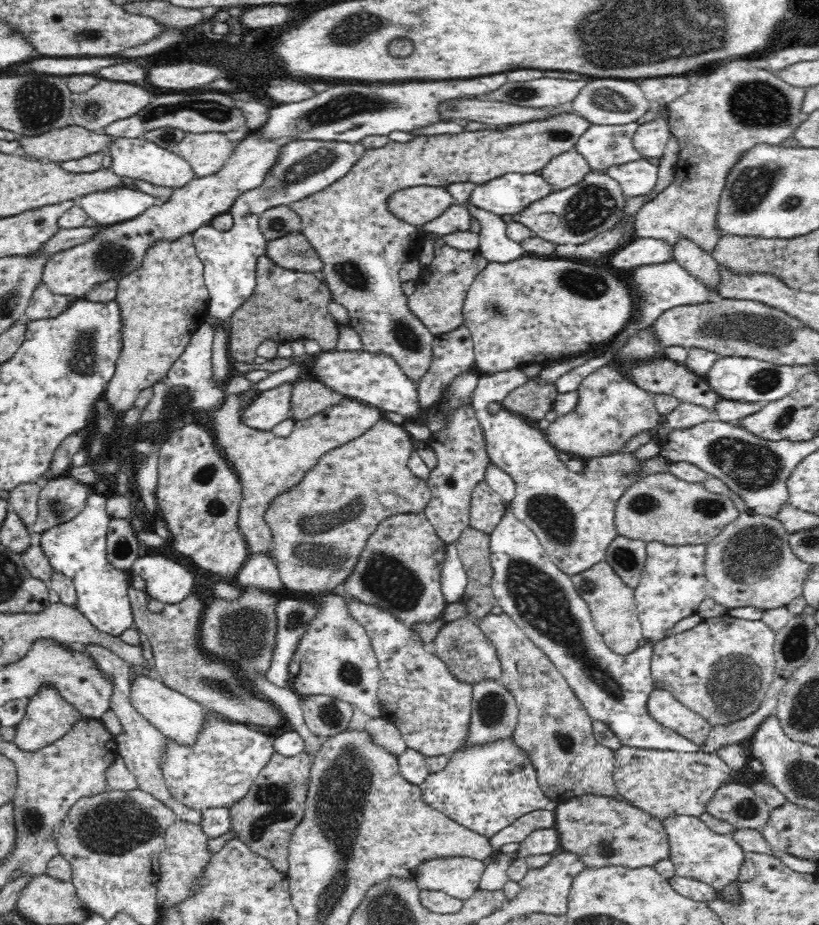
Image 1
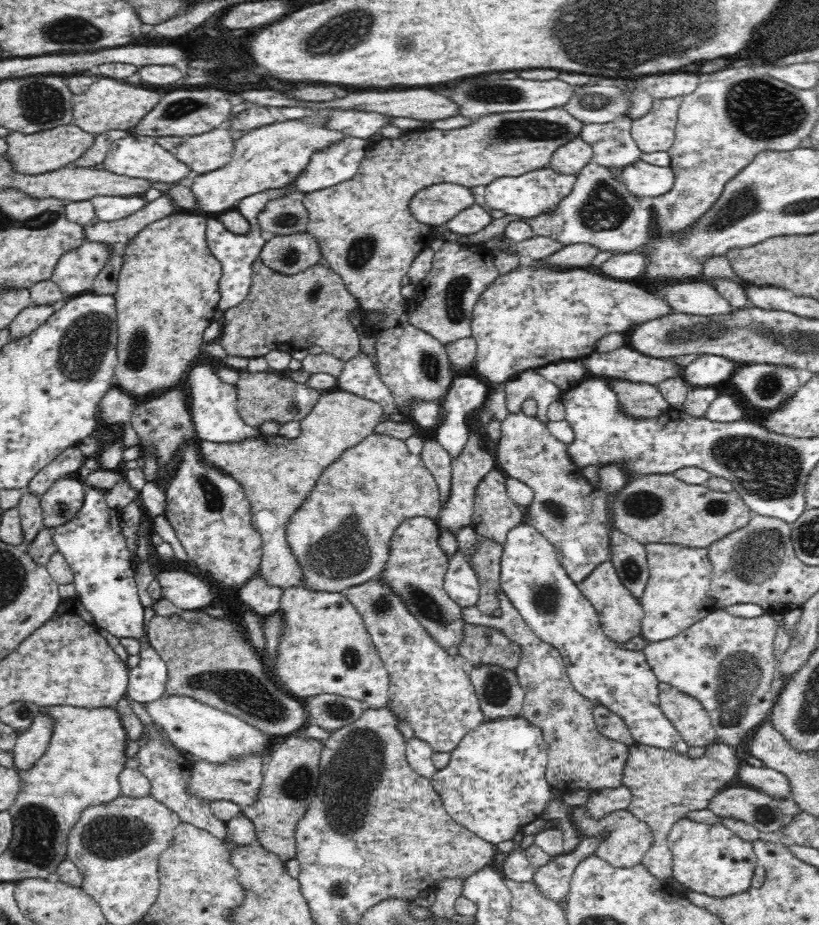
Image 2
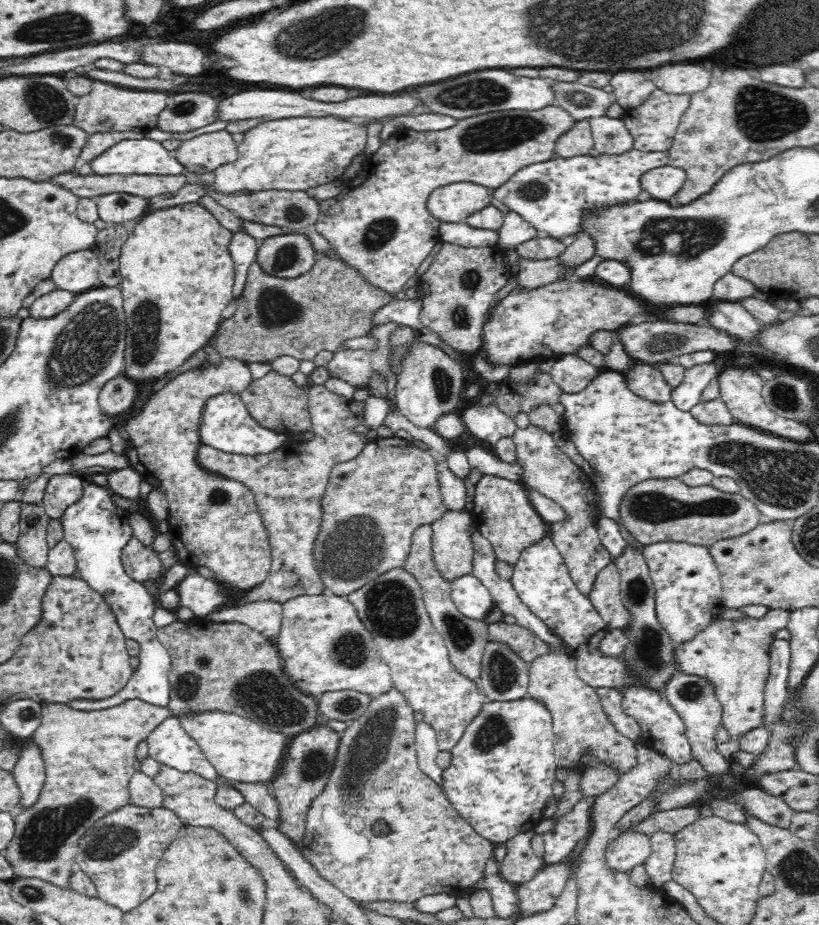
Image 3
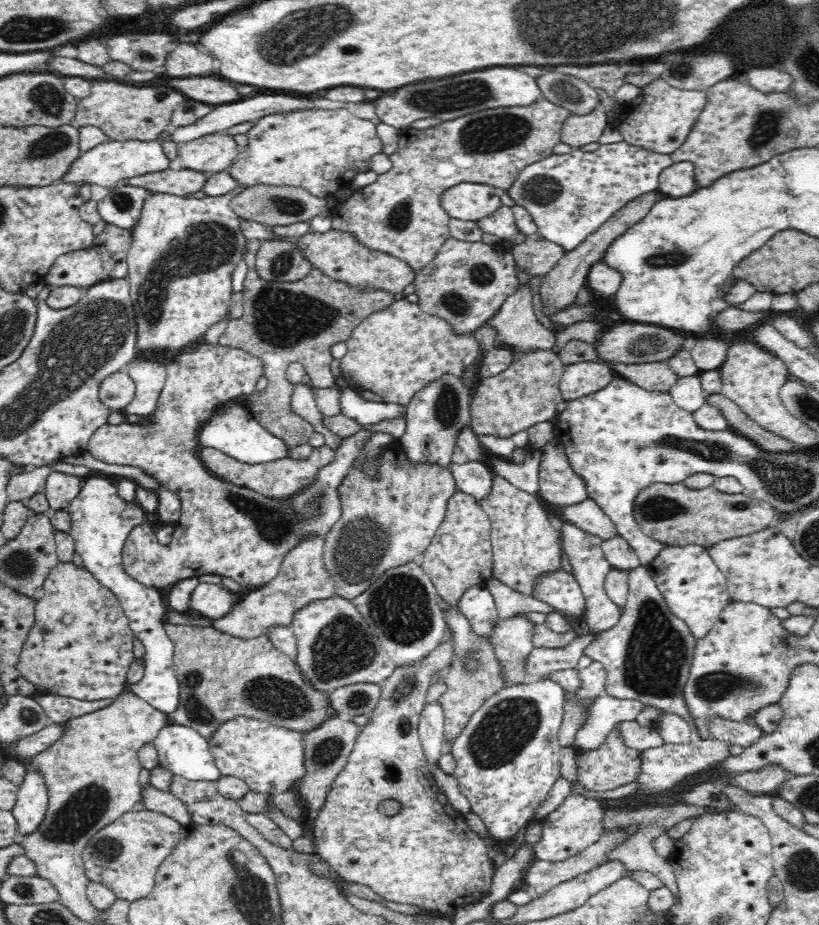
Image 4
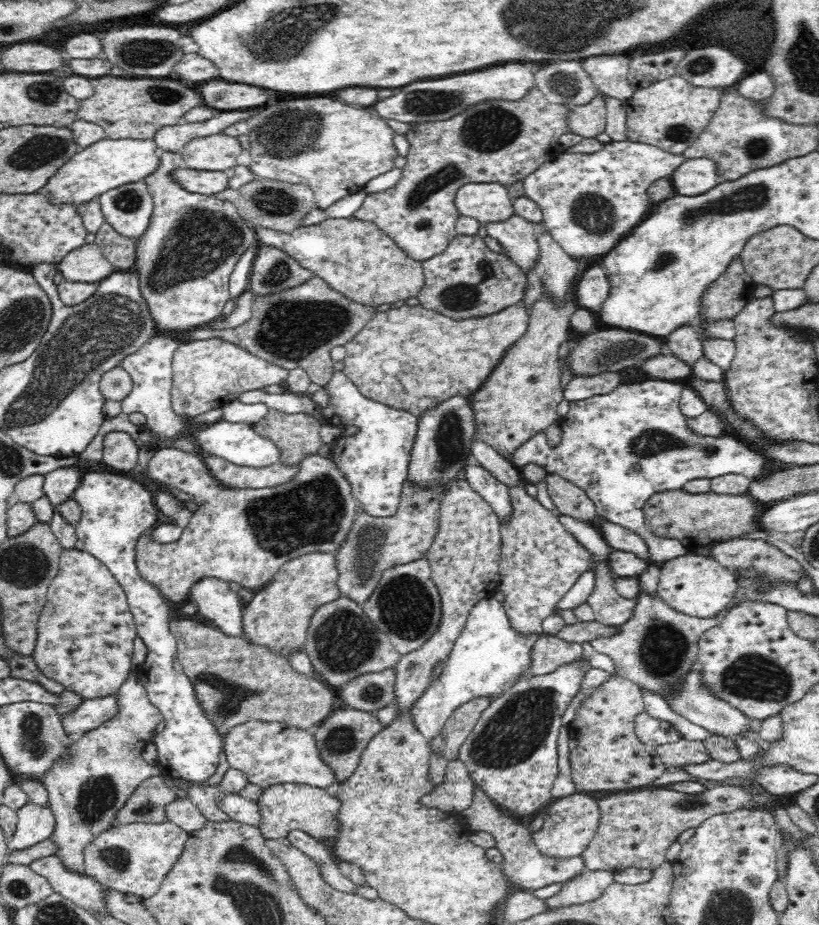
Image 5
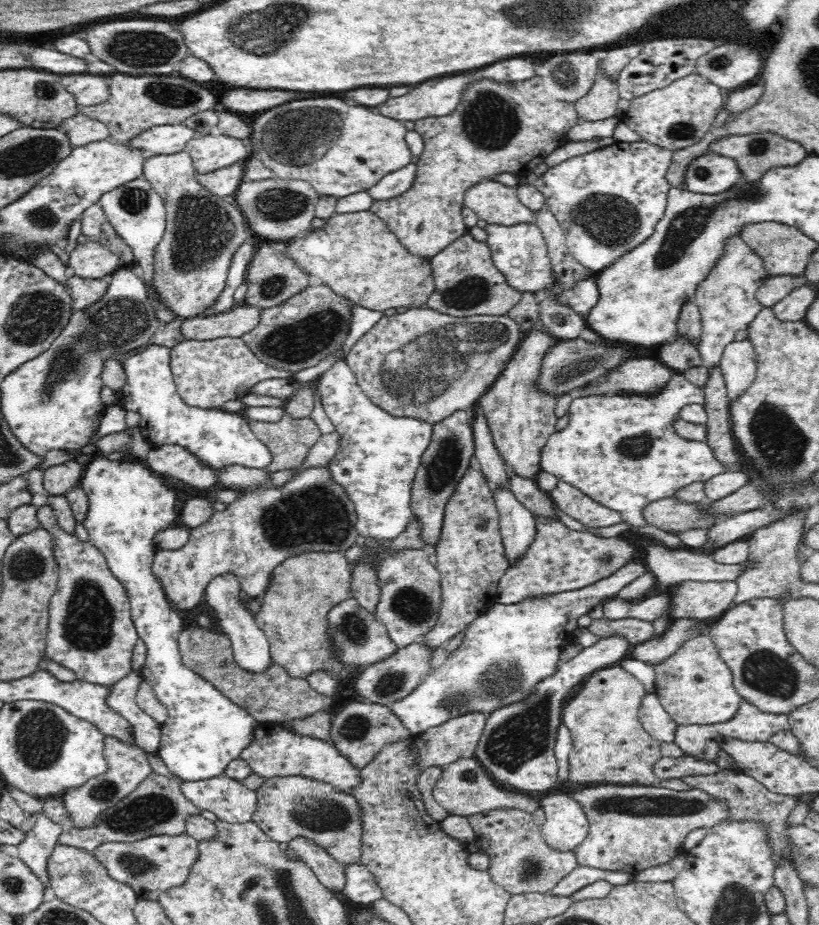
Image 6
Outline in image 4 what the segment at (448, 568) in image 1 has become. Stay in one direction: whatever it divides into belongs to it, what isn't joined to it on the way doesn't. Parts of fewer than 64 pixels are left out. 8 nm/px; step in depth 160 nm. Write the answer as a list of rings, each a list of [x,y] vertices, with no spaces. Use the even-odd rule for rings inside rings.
[[[470,587],[463,595],[459,610],[470,621],[470,627],[479,638],[489,640],[492,647],[492,635],[501,618],[495,605],[495,600],[487,588]]]

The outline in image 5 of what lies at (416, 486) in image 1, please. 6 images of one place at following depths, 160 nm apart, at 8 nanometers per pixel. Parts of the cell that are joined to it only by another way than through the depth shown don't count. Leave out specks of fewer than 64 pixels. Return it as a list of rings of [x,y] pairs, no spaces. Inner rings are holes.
[[[406,480],[401,492],[398,510],[394,516],[372,517],[359,509],[358,518],[355,520],[348,538],[339,548],[339,551],[335,553],[339,570],[337,585],[344,597],[349,597],[353,601],[357,601],[359,605],[363,605],[373,593],[378,582],[383,581],[384,572],[402,563],[424,558],[432,540],[434,540],[434,534],[438,530],[438,508],[440,508],[441,498],[444,494],[444,489],[437,491],[436,489],[433,491],[432,489],[418,489],[418,487],[412,487],[410,481]]]

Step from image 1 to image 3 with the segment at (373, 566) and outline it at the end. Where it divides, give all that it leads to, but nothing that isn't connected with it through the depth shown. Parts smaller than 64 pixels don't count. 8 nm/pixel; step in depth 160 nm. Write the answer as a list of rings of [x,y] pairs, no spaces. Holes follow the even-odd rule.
[[[430,525],[419,526],[414,531],[410,554],[403,566],[422,587],[423,599],[434,629],[444,638],[445,646],[449,651],[449,660],[452,667],[462,677],[470,679],[478,686],[482,678],[482,656],[485,645],[488,643],[489,626],[484,620],[474,620],[464,616],[455,605],[451,597],[451,584],[442,579],[442,575],[436,571],[434,559],[432,559],[432,527]]]

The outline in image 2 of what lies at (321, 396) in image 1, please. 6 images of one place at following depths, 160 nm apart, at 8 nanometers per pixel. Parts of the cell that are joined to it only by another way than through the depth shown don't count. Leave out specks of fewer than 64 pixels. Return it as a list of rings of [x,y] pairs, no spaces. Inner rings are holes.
[[[247,370],[239,372],[239,379],[235,384],[238,395],[237,407],[242,419],[252,427],[260,428],[265,422],[278,423],[284,426],[288,421],[300,421],[314,408],[319,396],[324,391],[316,390],[307,383],[298,383],[280,372],[267,371],[252,373]]]

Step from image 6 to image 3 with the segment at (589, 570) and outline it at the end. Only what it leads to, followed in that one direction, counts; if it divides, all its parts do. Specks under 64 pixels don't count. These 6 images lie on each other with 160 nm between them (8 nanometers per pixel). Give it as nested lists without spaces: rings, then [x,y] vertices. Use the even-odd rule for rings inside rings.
[[[482,475],[474,490],[472,506],[476,530],[482,533],[494,549],[495,558],[515,567],[520,555],[532,545],[537,545],[549,534],[548,523],[535,511],[524,485],[498,475]],[[488,642],[482,661],[482,678],[478,685],[490,701],[519,700],[528,696],[531,663],[524,661],[506,643]]]

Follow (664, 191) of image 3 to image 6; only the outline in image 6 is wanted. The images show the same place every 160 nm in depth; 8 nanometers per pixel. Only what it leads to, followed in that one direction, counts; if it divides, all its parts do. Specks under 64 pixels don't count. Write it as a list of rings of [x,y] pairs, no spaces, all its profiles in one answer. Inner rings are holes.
[[[708,153],[690,164],[684,180],[691,192],[722,194],[744,181],[744,173],[730,156]]]

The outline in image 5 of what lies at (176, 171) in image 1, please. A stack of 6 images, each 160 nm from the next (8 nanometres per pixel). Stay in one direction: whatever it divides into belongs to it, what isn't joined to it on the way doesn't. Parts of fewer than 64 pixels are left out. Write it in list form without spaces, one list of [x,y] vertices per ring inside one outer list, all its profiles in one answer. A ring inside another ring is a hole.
[[[102,139],[82,148],[42,188],[47,200],[54,205],[86,204],[118,186],[140,182],[153,174],[160,165],[160,151],[152,139]]]

